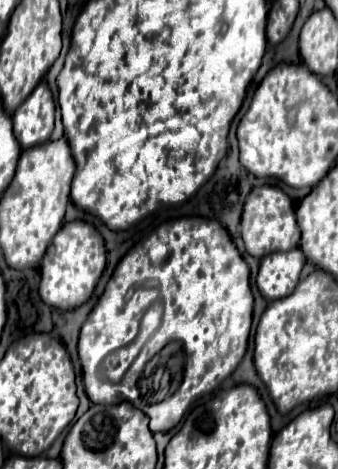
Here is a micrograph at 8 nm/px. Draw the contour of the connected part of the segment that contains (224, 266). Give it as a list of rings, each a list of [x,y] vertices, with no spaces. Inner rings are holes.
[[[192,216],[160,226],[118,262],[102,298],[82,326],[78,354],[88,398],[94,404],[118,404],[124,400],[132,402],[150,414],[152,432],[172,430],[182,420],[188,406],[202,394],[208,394],[220,386],[222,380],[228,378],[244,358],[252,326],[252,302],[250,268],[220,222]],[[156,300],[164,302],[160,328],[154,332],[152,340],[144,344],[118,384],[104,380],[100,376],[102,360],[110,352],[128,346],[136,338],[144,312]],[[174,340],[182,342],[186,352],[184,388],[180,386],[176,392],[172,392],[172,404],[156,404],[158,408],[148,408],[140,396],[138,380],[144,372],[144,366],[168,342]]]

